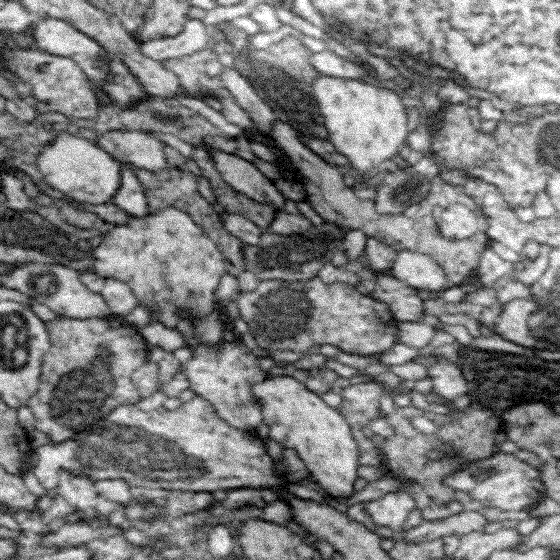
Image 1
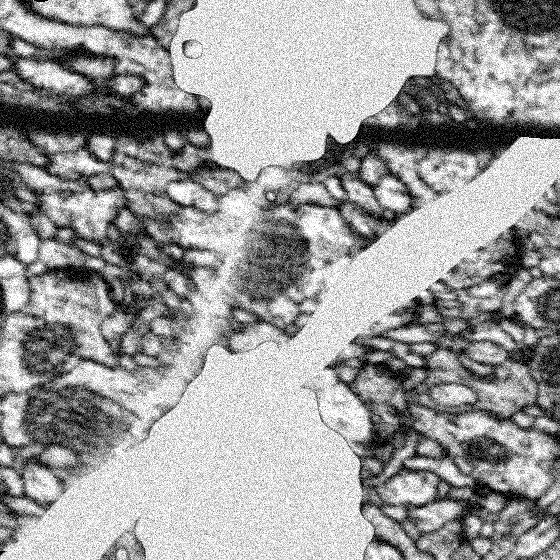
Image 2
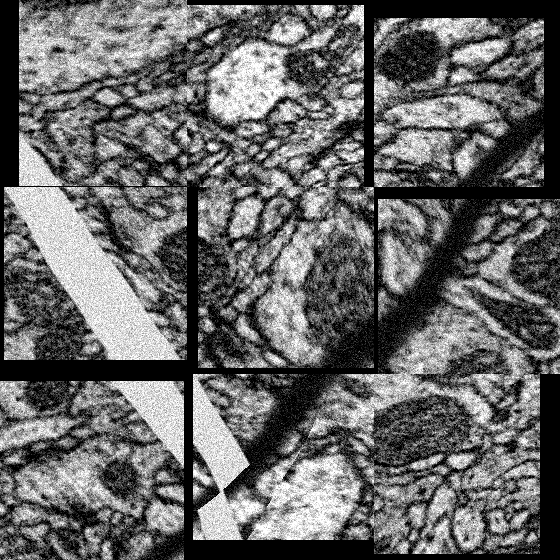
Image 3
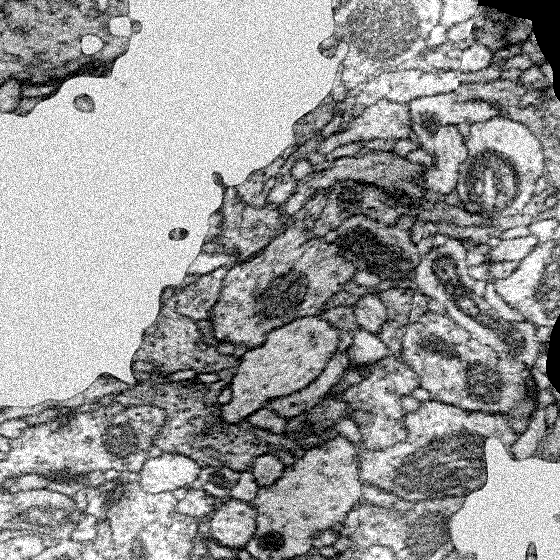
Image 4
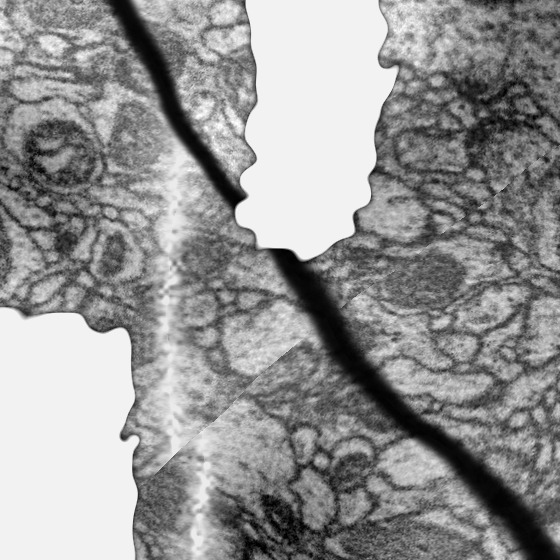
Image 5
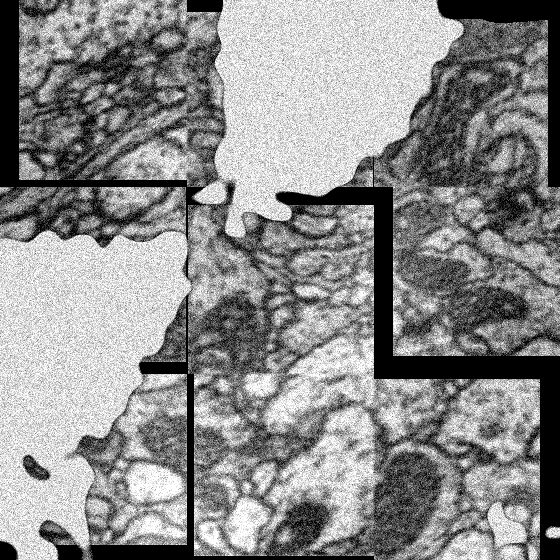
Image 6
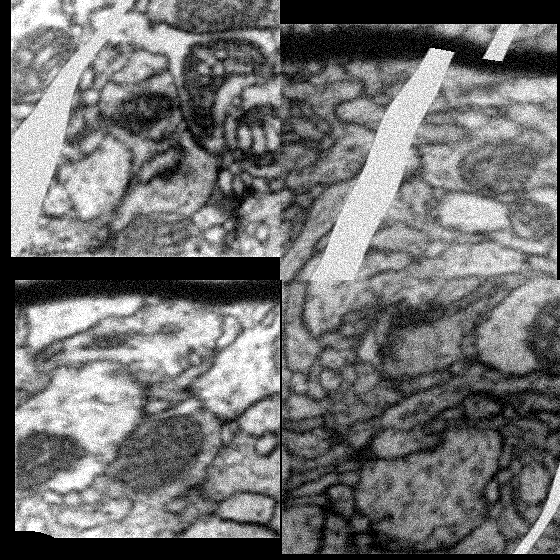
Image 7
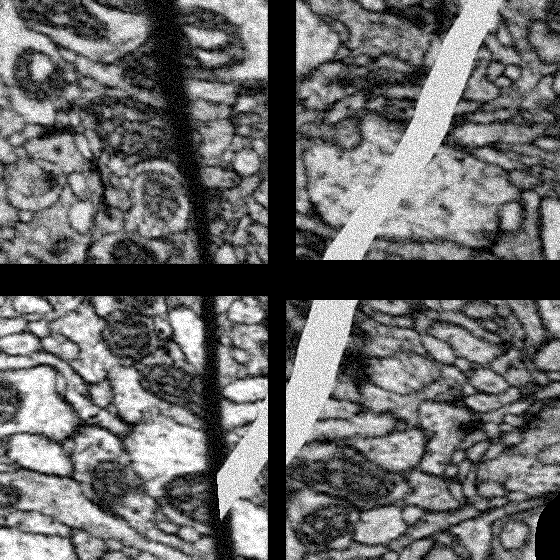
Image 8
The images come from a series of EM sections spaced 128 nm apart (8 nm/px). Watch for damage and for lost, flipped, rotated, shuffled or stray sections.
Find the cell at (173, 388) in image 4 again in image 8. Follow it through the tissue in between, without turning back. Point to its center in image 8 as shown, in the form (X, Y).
(337, 470)

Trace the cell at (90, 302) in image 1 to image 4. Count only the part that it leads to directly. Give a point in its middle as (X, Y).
(559, 285)

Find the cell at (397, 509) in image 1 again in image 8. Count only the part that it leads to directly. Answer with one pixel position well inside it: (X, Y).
(383, 525)

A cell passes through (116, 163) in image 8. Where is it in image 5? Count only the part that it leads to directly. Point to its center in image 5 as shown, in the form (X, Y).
(137, 221)

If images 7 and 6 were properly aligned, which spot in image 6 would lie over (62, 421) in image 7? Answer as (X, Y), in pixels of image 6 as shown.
(340, 469)

